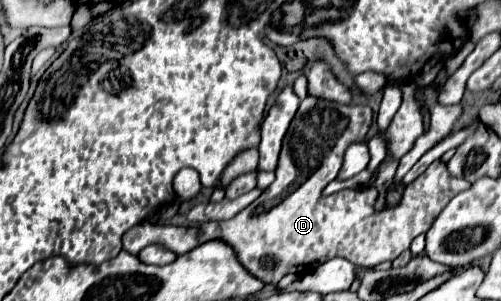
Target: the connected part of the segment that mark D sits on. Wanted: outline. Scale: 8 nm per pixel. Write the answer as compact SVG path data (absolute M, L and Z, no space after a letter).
M307 96L283 138L275 182L263 190L253 204L225 222L205 222L195 226L141 222L123 235L122 249L137 255L148 245L148 239L153 239L155 244L165 246L181 256L207 240L219 238L231 244L239 254L239 262L265 284L277 284L289 272L305 274L311 266L315 268L331 258L345 258L363 268L373 268L385 260L395 260L411 246L415 236L431 228L433 220L447 206L447 202L471 184L451 176L445 162L437 160L431 164L431 172L423 172L411 184L389 188L383 210L374 208L379 197L379 190L375 186L341 190L321 198L321 190L329 184L329 180L335 180L347 146L365 140L371 114L373 112L367 105L337 104Z

